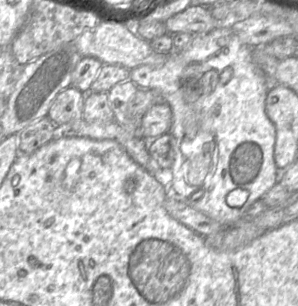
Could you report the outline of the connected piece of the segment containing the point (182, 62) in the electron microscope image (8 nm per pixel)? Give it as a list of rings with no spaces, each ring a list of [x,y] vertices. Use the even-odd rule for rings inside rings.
[[[222,26],[206,34],[195,34],[192,40],[179,54],[169,55],[166,63],[161,67],[150,65],[141,65],[130,70],[129,80],[138,88],[156,92],[160,98],[167,103],[172,110],[172,124],[169,133],[175,138],[174,160],[171,167],[170,193],[179,196],[180,200],[188,202],[194,209],[203,212],[214,219],[222,226],[229,228],[240,222],[248,208],[258,199],[261,199],[277,182],[278,167],[274,160],[274,145],[276,140],[276,127],[265,112],[265,101],[269,91],[268,78],[266,78],[262,69],[253,61],[253,48],[243,44],[238,36],[233,32],[231,26]],[[215,70],[219,76],[219,82],[215,89],[204,96],[202,88],[202,77],[210,71]],[[184,120],[194,120],[198,125],[198,132],[194,138],[188,138],[185,133]]]

